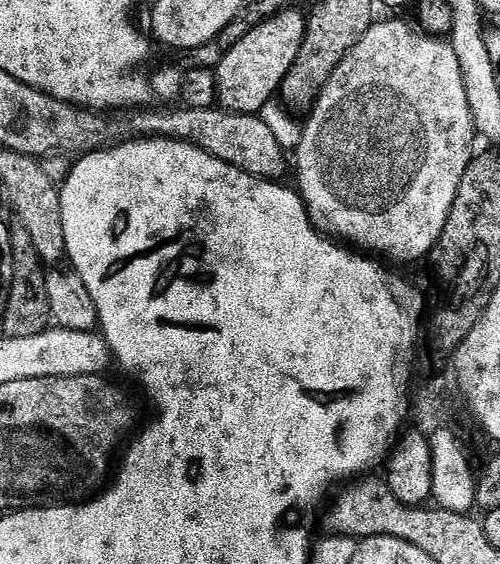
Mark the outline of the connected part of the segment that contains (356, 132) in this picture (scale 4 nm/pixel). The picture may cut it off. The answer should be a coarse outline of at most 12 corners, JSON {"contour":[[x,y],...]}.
{"contour":[[370,26],[305,118],[315,229],[429,258],[476,138],[449,40]]}

